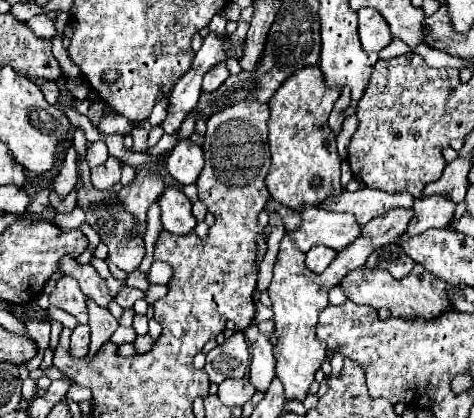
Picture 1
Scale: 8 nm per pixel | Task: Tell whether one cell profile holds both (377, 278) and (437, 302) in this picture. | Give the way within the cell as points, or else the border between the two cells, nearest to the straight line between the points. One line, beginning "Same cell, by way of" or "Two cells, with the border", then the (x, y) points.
Same cell, by way of (377, 286), (397, 295)

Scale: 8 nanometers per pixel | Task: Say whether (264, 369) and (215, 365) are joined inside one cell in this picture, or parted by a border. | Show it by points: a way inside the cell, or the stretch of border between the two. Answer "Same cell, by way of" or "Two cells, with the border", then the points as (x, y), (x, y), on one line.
Two cells, with the border (244, 332), (247, 342), (249, 343), (249, 350), (251, 352), (251, 363), (249, 366), (248, 376)

